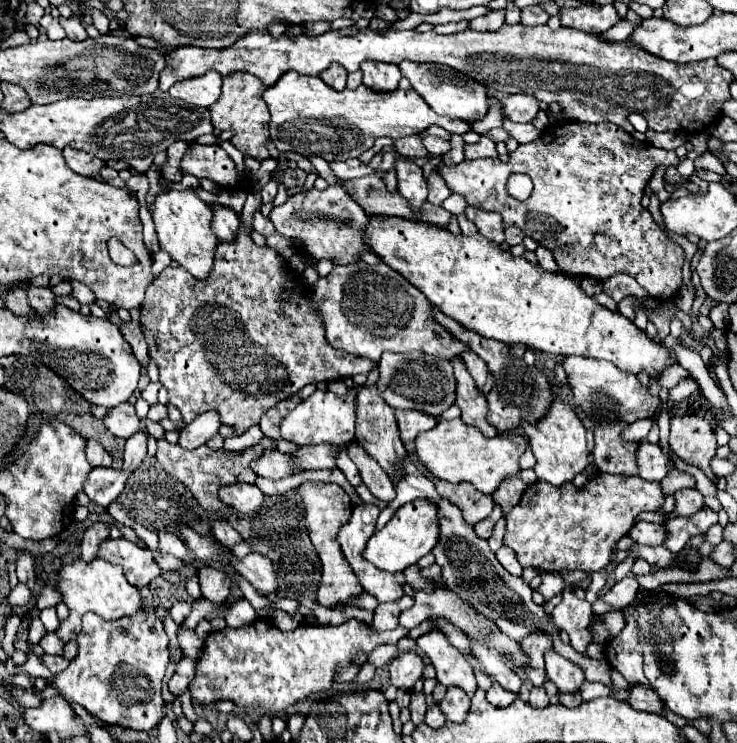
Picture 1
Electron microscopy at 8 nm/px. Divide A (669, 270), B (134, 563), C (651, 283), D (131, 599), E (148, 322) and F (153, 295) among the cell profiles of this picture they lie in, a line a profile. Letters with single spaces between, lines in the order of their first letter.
A C
B
D
E F

